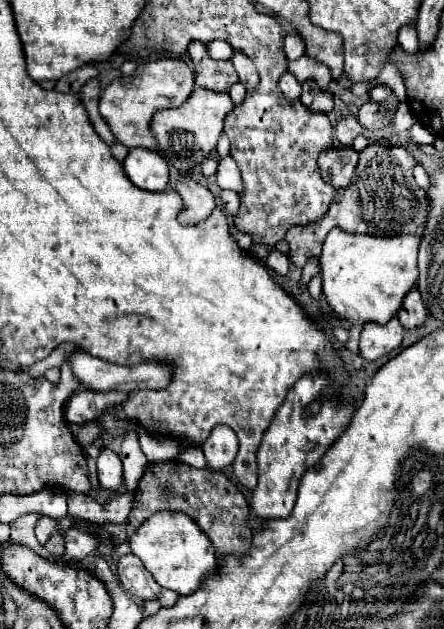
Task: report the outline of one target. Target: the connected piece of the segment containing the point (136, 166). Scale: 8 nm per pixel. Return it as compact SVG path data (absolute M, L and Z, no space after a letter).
M130 148L122 162L126 176L142 190L162 192L168 184L168 164L156 150Z

